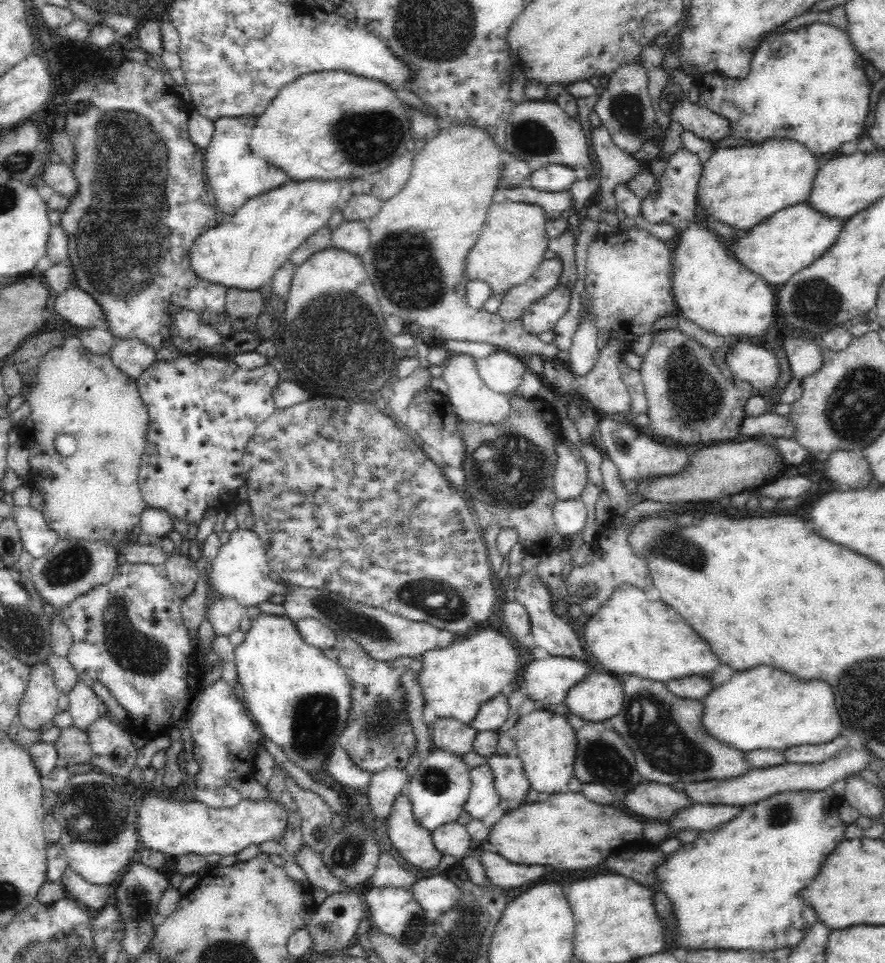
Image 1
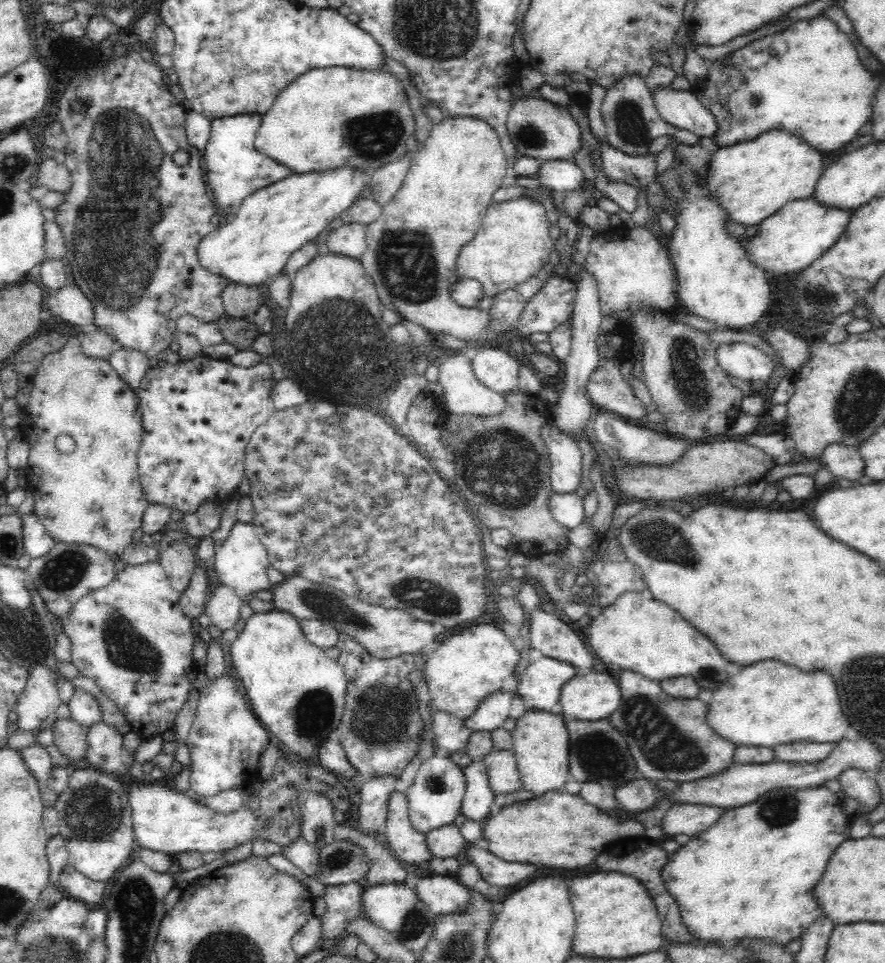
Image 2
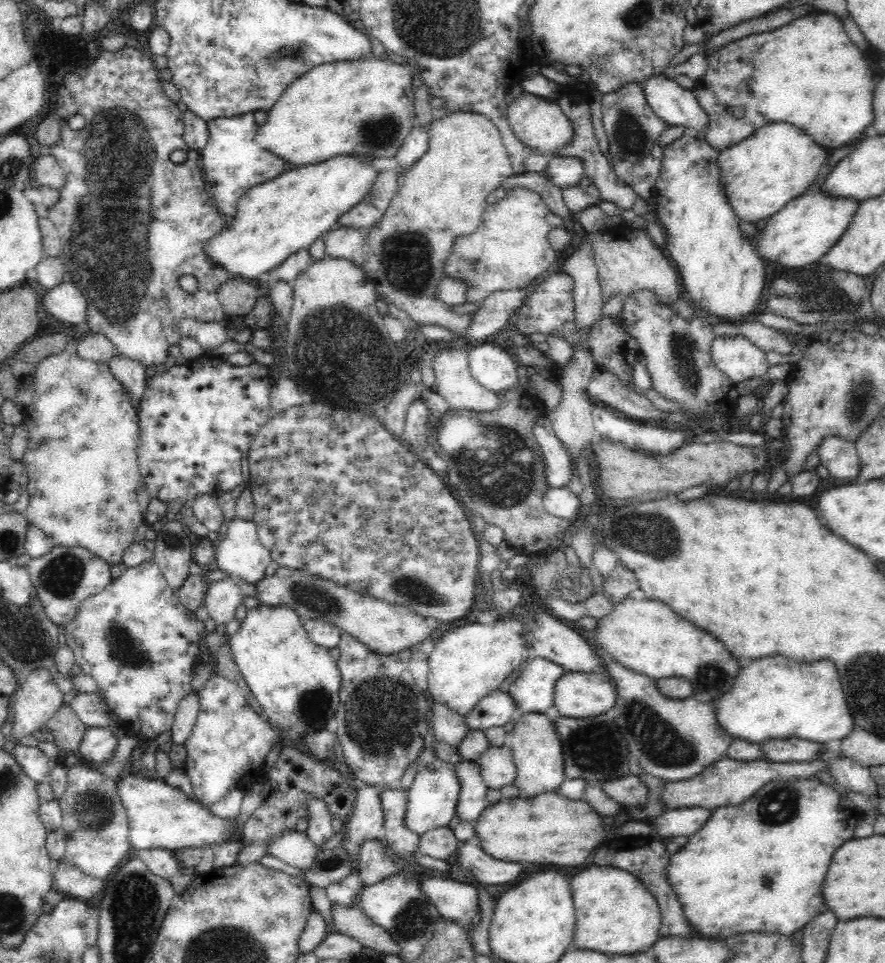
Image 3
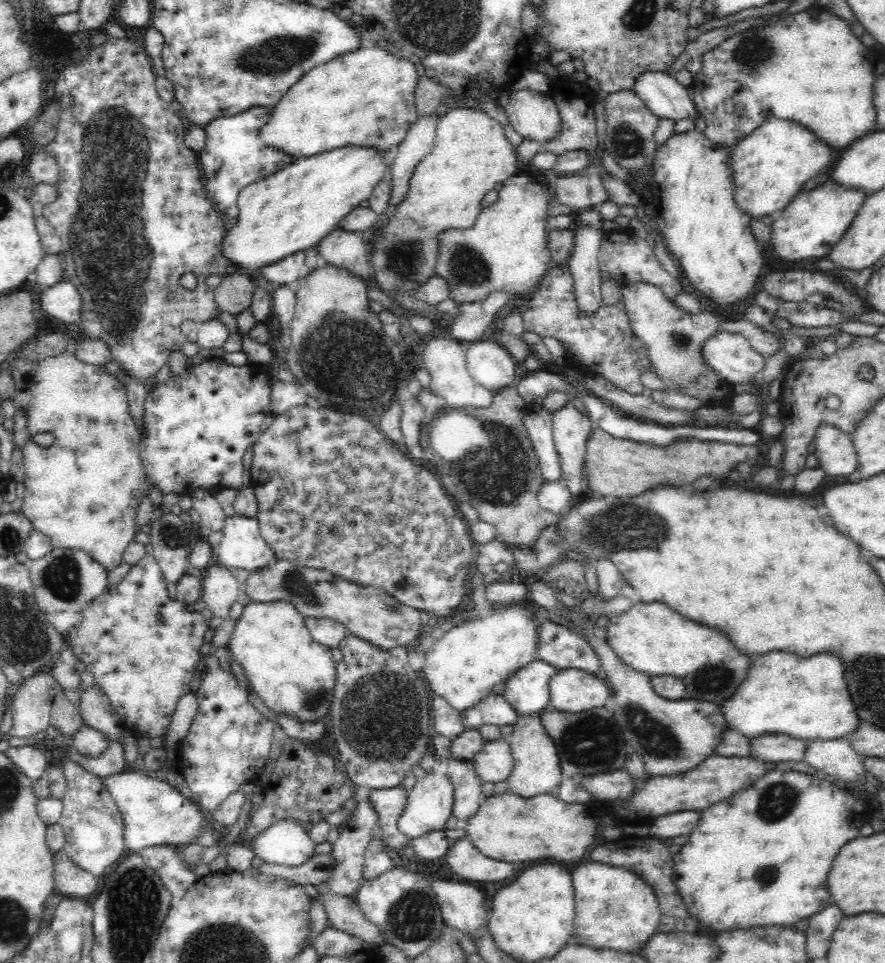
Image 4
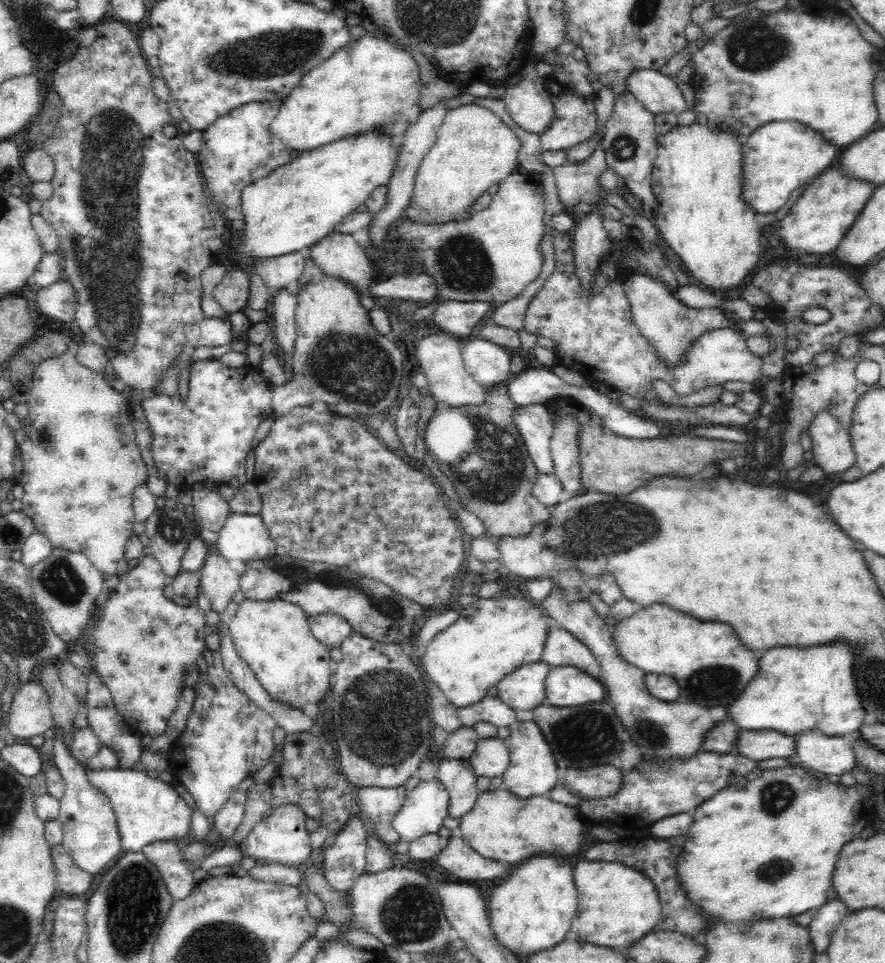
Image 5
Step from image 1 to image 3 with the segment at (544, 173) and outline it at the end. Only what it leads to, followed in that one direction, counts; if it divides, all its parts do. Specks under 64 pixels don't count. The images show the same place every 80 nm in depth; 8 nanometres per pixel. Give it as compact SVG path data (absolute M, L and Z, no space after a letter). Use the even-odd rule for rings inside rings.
M551 156L544 173L560 189L575 186L582 178L584 163L577 156Z

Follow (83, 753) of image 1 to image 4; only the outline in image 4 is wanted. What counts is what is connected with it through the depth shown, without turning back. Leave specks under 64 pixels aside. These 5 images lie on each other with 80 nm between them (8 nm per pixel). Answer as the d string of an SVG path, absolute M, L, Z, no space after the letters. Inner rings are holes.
M62 688L54 694L54 700L52 700L51 724L62 734L70 734L71 737L85 724L79 713L79 707L68 699Z

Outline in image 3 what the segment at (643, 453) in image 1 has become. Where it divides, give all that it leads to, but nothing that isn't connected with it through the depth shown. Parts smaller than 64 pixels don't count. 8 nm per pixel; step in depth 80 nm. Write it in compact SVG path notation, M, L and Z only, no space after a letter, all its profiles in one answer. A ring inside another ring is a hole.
M592 401L592 418L597 436L621 442L650 454L670 454L686 442L684 430L650 426L649 422L628 419L602 403Z

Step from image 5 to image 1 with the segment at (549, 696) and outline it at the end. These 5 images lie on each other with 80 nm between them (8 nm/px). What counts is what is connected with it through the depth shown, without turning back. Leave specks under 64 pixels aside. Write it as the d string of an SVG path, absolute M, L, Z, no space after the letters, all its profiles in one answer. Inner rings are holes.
M607 672L588 673L578 684L570 686L563 703L570 714L576 714L586 721L612 718L624 704L623 682Z

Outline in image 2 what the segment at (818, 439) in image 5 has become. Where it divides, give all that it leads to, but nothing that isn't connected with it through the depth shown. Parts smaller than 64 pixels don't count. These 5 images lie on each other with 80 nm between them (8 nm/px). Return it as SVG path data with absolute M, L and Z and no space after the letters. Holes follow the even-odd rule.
M832 442L822 450L818 459L821 466L832 472L834 478L846 480L864 478L864 461L855 446Z

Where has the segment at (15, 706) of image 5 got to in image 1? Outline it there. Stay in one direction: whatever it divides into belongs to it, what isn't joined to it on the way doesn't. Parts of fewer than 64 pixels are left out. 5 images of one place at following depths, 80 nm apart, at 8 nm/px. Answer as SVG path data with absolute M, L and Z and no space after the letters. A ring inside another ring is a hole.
M40 663L31 666L26 691L18 706L17 717L28 730L40 730L58 712L56 680L50 665Z

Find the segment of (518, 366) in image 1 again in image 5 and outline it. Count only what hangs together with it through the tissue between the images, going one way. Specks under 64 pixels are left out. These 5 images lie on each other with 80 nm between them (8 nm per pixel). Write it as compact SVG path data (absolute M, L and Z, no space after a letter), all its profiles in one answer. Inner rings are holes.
M481 339L468 341L461 351L464 368L485 388L505 383L512 377L507 348Z

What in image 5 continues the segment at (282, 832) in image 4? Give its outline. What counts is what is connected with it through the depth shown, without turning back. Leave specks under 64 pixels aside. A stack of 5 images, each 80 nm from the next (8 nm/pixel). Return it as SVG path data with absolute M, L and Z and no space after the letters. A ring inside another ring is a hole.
M280 804L270 808L263 818L246 834L241 843L241 849L248 857L263 858L271 862L284 864L302 864L305 862L310 851L310 831L306 829L307 817L304 811L295 804Z

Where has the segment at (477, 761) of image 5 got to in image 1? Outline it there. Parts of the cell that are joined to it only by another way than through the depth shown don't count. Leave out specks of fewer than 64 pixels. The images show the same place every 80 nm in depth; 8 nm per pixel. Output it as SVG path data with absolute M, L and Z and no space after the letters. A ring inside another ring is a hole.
M492 752L486 757L486 764L492 769L494 775L494 788L500 798L522 800L530 787L524 776L522 761L514 754L498 754Z

